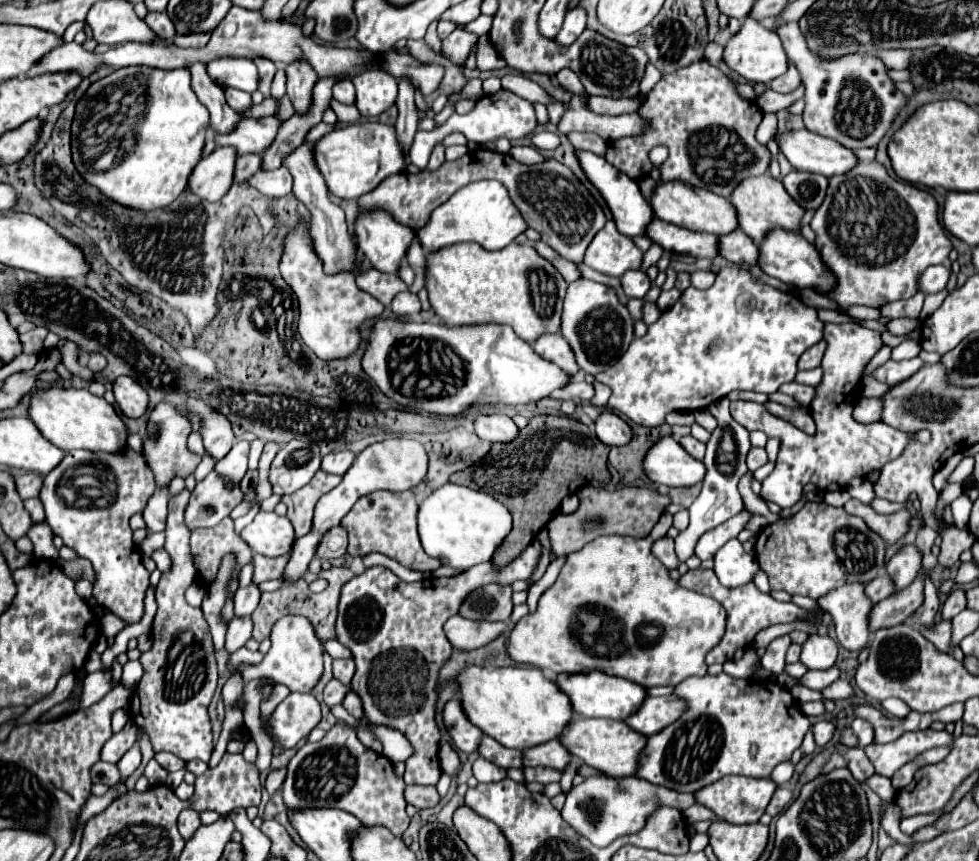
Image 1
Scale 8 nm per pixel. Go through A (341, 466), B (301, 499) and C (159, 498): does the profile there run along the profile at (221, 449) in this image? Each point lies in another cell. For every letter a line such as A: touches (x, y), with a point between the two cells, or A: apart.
A: apart
B: apart
C: apart

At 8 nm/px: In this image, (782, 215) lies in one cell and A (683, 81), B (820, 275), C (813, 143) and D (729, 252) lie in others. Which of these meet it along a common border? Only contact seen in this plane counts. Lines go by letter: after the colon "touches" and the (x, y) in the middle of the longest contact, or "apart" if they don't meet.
A: touches (744, 179)
B: touches (775, 228)
C: apart
D: touches (748, 236)

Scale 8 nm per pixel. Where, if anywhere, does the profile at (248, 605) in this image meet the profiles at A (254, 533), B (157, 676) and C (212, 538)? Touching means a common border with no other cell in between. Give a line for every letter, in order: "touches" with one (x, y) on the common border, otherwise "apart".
A: apart
B: apart
C: touches (233, 601)

